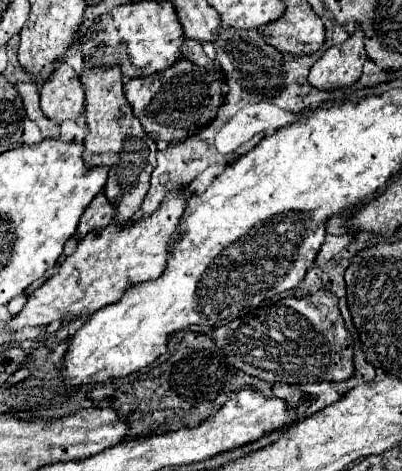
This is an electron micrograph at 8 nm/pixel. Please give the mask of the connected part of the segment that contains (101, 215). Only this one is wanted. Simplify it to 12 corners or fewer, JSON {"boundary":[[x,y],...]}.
{"boundary":[[95,195],[81,215],[75,239],[111,225],[117,209]]}

